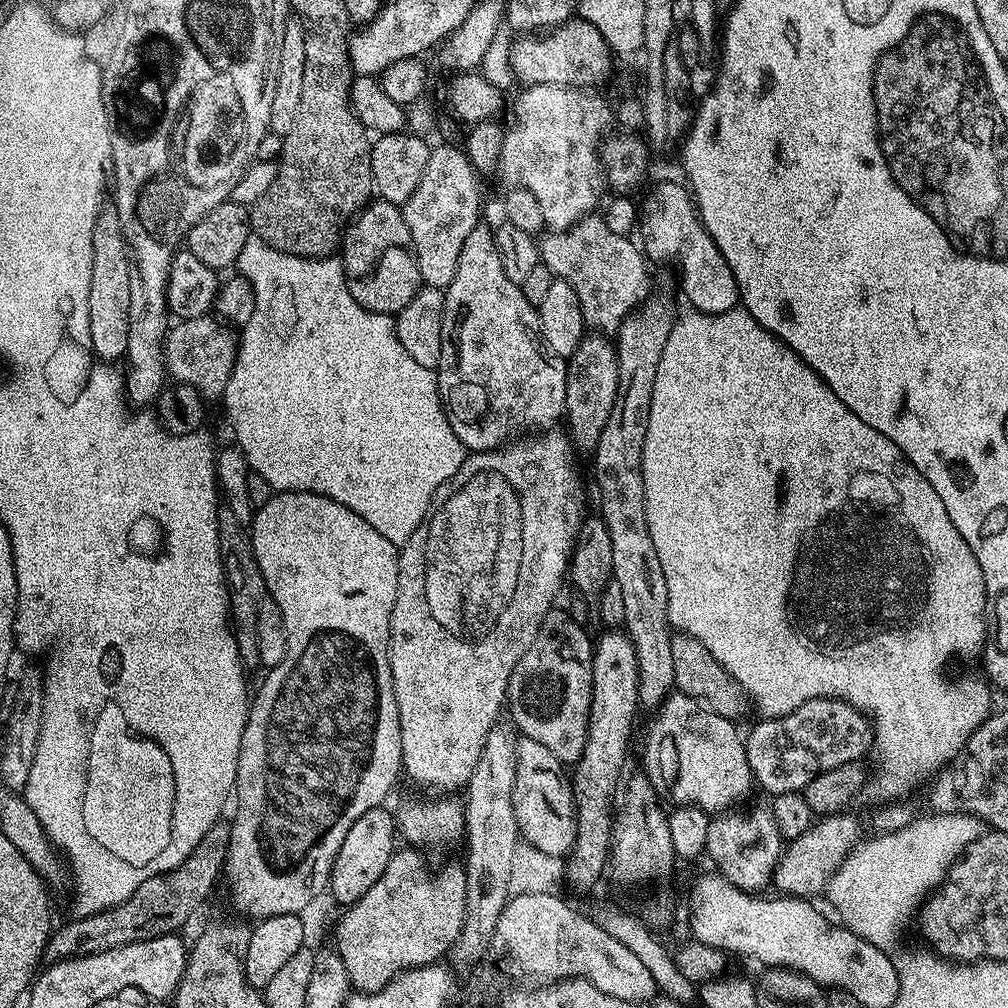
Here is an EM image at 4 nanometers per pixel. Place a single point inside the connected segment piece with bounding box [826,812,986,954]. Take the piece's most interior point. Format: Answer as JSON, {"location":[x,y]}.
{"location":[881,886]}

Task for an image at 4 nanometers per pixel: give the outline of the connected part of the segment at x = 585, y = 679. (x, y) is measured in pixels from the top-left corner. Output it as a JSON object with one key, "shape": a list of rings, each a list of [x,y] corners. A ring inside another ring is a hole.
{"shape":[[[553,610],[542,622],[542,626],[538,630],[538,634],[534,638],[534,642],[530,642],[530,650],[526,650],[526,654],[522,654],[520,661],[514,666],[514,670],[510,674],[510,682],[508,683],[508,695],[506,697],[506,712],[510,717],[511,723],[523,735],[529,736],[534,742],[542,742],[542,746],[546,746],[546,750],[550,750],[550,754],[554,754],[554,758],[558,758],[560,763],[565,766],[574,766],[580,760],[579,749],[586,746],[586,738],[588,737],[588,719],[590,718],[590,702],[592,701],[592,649],[593,641],[588,640],[588,636],[567,616],[564,612]]]}

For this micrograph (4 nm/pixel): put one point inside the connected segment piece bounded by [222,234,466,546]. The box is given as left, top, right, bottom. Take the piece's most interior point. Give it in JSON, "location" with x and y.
{"location":[323,398]}

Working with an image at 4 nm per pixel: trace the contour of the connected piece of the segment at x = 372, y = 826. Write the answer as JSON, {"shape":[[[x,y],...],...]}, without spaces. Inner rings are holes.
{"shape":[[[381,806],[366,810],[366,814],[362,814],[362,818],[358,818],[350,830],[346,830],[346,838],[342,838],[342,846],[338,846],[338,858],[334,858],[328,888],[340,906],[358,902],[358,898],[362,898],[362,894],[366,894],[366,890],[370,890],[370,886],[382,878],[392,853],[397,851],[398,820],[386,809]]]}

